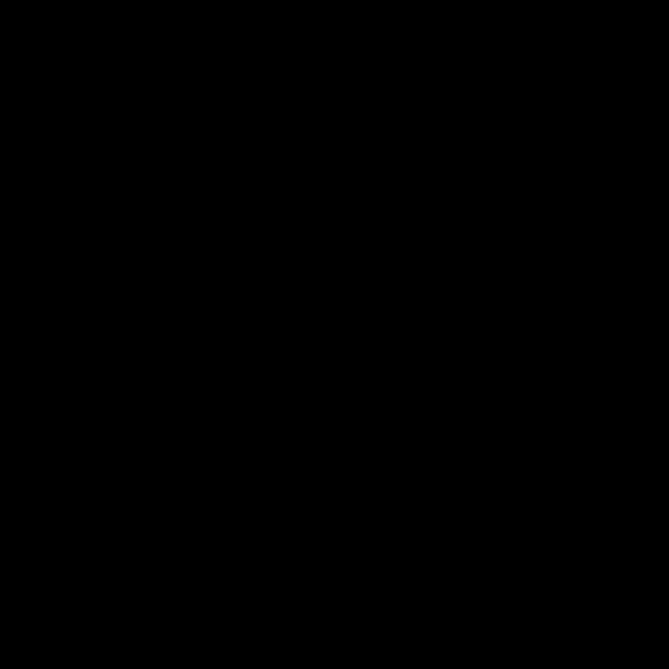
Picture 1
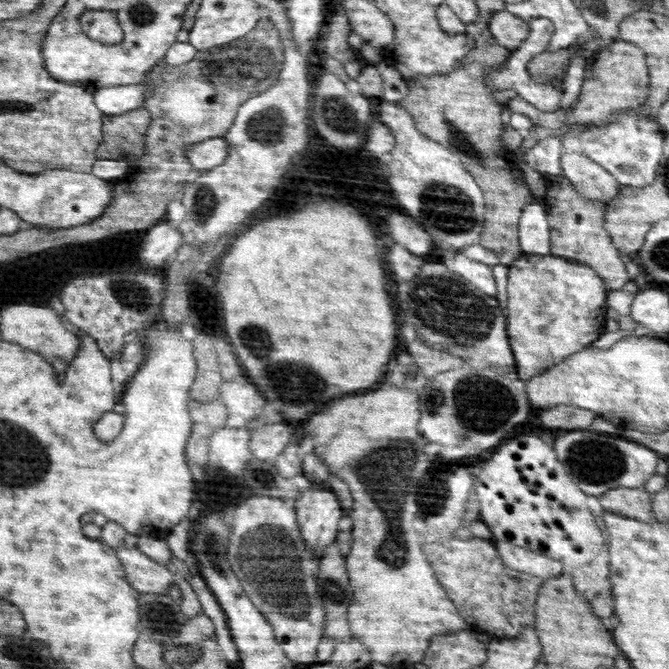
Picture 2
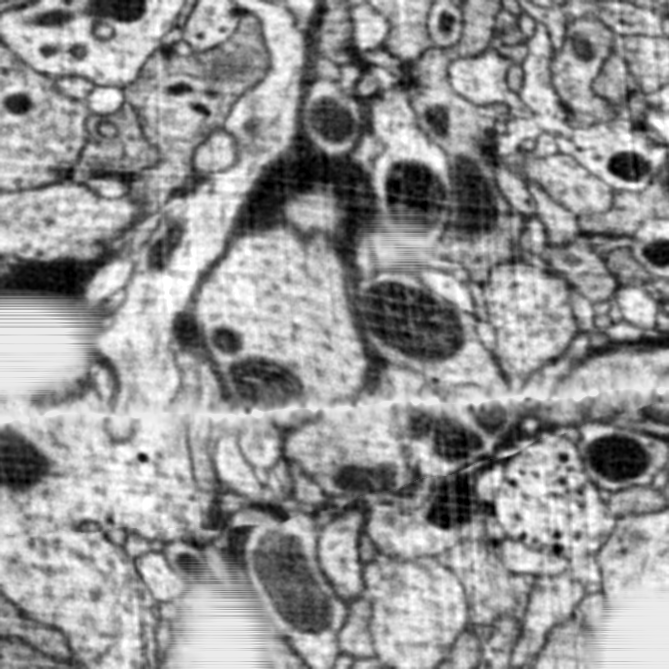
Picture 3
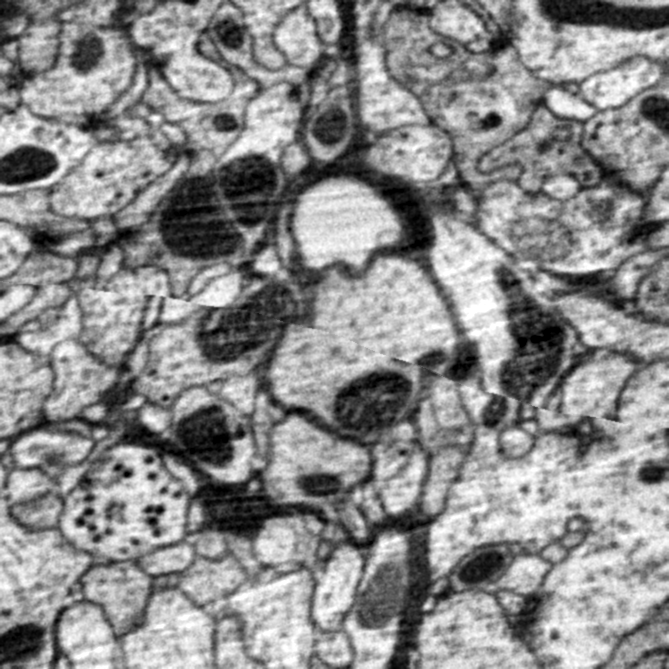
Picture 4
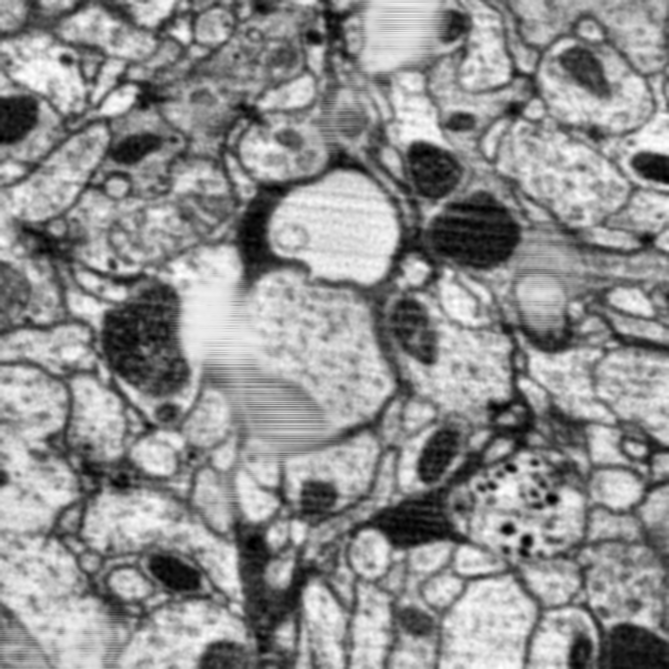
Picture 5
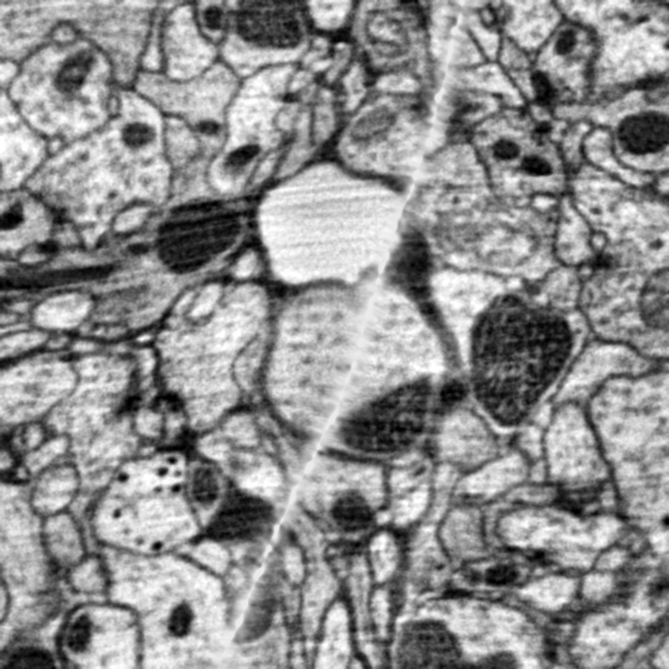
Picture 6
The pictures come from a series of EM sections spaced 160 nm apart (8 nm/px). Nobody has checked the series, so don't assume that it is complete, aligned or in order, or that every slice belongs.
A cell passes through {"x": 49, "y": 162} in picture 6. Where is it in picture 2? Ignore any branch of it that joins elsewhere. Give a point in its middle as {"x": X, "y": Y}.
{"x": 591, "y": 181}

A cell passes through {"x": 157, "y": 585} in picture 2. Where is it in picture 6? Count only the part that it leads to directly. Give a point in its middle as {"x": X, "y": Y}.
{"x": 548, "y": 595}

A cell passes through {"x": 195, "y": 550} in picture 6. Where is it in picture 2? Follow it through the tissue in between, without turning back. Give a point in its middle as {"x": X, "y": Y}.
{"x": 521, "y": 560}

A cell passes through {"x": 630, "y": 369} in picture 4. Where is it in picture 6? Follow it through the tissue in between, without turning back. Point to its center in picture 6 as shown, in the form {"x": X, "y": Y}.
{"x": 573, "y": 463}

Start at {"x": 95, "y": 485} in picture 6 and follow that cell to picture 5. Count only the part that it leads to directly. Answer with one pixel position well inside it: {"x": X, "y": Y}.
{"x": 567, "y": 374}

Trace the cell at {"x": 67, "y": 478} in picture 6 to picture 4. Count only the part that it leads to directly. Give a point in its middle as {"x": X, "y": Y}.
{"x": 22, "y": 486}

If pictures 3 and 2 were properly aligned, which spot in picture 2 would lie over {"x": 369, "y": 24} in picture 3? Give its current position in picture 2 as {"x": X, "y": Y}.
{"x": 373, "y": 28}

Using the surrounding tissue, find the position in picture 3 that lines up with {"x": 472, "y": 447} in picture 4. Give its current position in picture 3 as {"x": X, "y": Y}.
{"x": 176, "y": 441}

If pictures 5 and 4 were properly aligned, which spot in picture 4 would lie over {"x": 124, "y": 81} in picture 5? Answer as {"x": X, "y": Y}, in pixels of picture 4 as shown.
{"x": 556, "y": 83}

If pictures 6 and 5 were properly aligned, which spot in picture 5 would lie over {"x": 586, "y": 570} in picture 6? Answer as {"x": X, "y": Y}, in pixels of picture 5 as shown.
{"x": 87, "y": 559}

